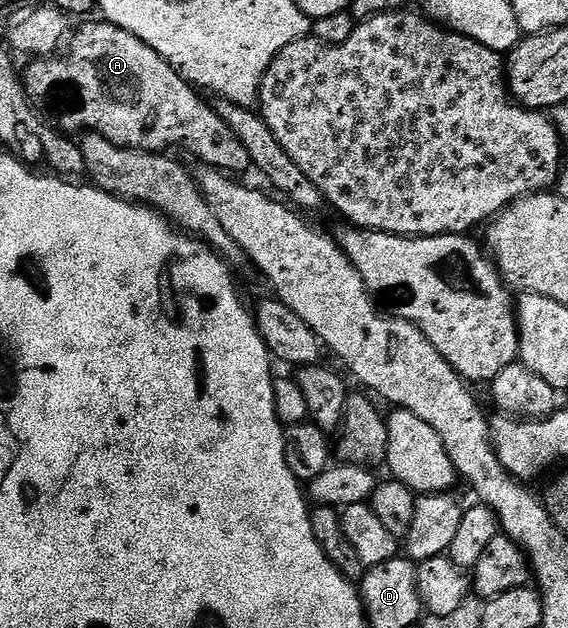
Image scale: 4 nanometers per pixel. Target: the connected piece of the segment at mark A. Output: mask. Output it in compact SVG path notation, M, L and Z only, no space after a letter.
M91 20L84 21L84 26L81 27L76 34L74 31L73 37L66 47L66 50L68 49L67 58L59 58L60 56L39 56L32 61L35 63L28 68L27 74L25 70L25 89L31 105L34 106L36 110L46 115L52 123L57 124L60 131L66 132L71 136L75 136L75 133L78 135L80 132L100 134L101 136L105 136L105 140L109 140L113 144L124 146L130 150L143 150L147 154L158 154L160 152L170 151L170 146L184 146L193 157L199 158L195 160L198 160L202 165L213 166L216 170L228 176L243 176L239 174L243 174L246 170L250 171L252 169L252 164L249 160L249 152L245 152L245 144L241 144L241 140L237 140L237 136L233 136L233 128L229 128L229 124L225 124L225 120L221 120L221 116L217 116L214 105L208 104L208 106L206 106L206 104L199 99L200 91L180 76L160 54L153 52L153 48L149 48L149 44L137 40L137 36L133 36L131 32L125 32L125 28L114 26L112 22L106 20L98 20L99 22L89 21Z

